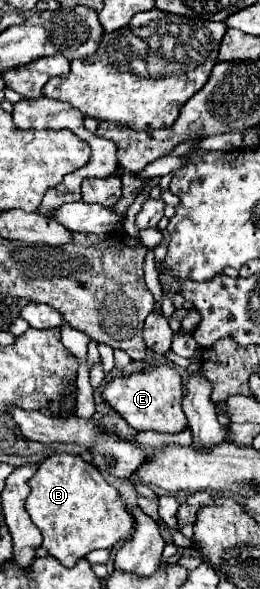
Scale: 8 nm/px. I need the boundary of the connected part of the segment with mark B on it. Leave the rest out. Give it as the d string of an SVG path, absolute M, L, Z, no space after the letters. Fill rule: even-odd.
M53 454L39 464L39 470L29 478L31 494L26 510L43 534L43 548L73 568L81 558L97 548L113 548L119 540L127 540L133 532L133 516L127 512L119 492L107 484L91 462L73 454Z

